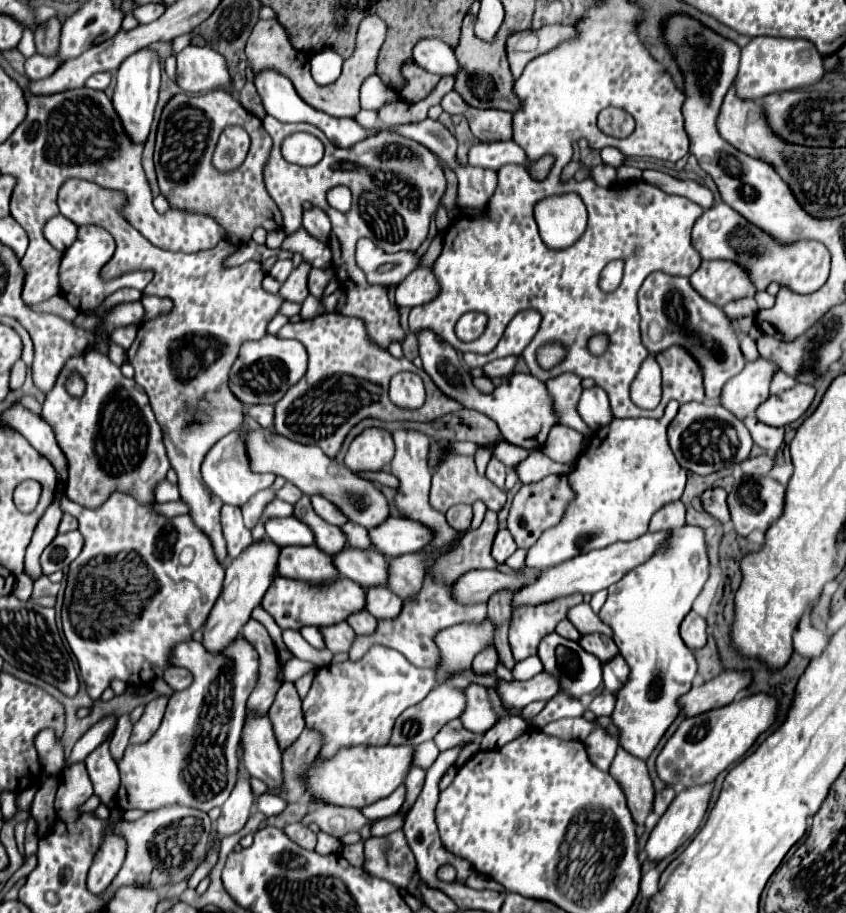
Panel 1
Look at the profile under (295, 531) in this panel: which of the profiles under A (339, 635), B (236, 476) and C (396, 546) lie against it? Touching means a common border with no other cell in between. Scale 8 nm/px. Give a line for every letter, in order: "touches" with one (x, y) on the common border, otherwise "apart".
A: apart
B: apart
C: apart

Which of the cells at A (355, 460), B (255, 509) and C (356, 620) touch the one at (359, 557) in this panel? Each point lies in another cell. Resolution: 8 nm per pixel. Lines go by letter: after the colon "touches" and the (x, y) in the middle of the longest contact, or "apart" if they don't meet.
A: apart
B: apart
C: apart

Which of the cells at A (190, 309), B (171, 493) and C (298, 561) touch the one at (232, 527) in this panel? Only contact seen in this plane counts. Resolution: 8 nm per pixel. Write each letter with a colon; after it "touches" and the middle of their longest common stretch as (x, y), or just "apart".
A: touches (222, 532)
B: apart
C: apart

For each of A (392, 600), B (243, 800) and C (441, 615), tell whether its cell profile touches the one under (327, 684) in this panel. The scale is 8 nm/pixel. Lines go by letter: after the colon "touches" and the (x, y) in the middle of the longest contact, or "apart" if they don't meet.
A: apart
B: apart
C: touches (394, 650)

